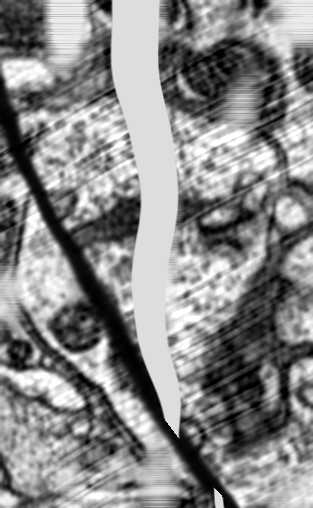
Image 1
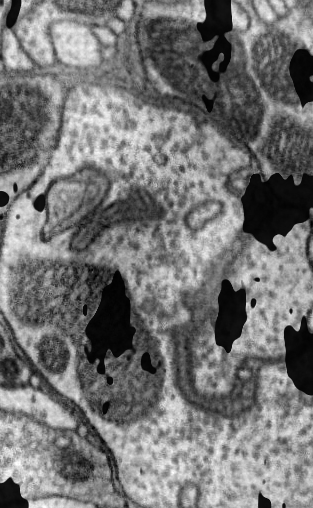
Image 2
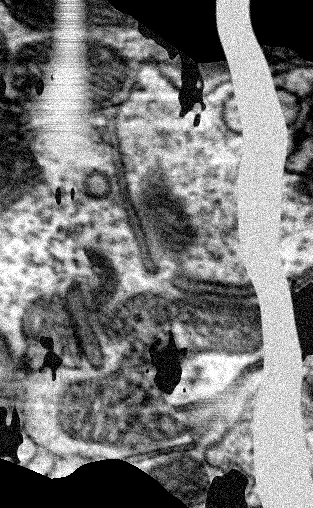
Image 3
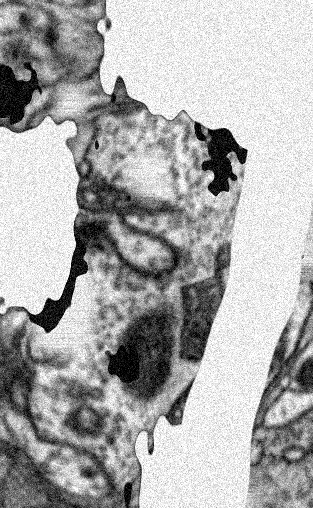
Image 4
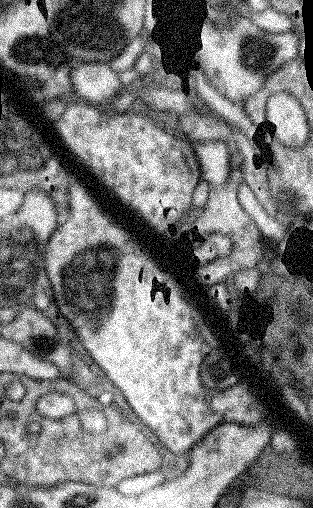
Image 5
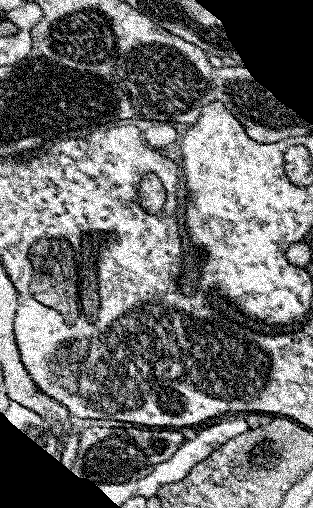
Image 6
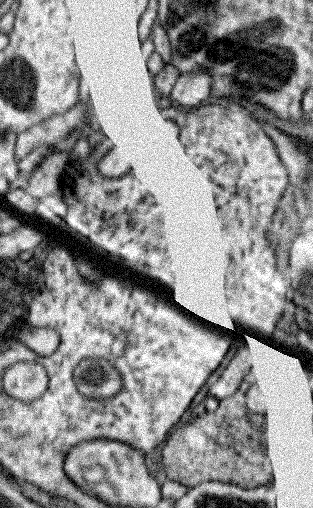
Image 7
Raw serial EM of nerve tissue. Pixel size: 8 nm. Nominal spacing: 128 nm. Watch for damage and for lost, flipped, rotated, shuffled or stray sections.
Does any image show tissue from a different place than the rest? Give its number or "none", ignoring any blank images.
none

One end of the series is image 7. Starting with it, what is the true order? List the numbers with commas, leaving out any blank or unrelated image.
7, 5, 4, 1, 2, 6, 3

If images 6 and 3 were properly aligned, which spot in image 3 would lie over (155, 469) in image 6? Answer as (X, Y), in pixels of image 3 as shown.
(204, 442)

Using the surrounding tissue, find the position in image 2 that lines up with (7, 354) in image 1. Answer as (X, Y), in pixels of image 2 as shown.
(1, 366)

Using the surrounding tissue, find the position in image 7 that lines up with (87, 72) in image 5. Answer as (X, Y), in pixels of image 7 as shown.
(210, 69)

